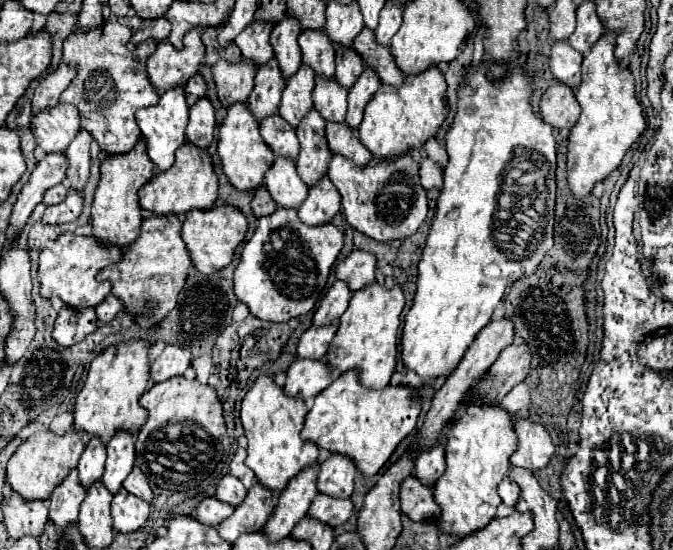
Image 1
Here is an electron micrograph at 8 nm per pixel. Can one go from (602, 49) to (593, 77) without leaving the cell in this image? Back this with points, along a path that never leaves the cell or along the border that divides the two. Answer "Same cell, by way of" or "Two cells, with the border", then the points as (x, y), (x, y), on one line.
Same cell, by way of (597, 57)

